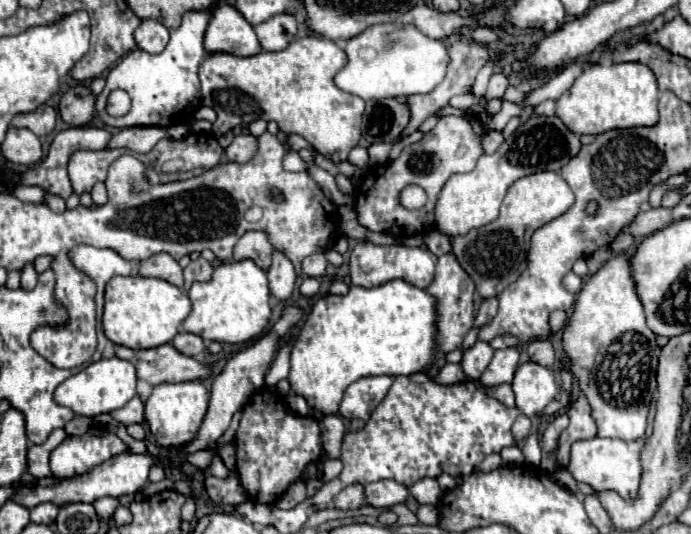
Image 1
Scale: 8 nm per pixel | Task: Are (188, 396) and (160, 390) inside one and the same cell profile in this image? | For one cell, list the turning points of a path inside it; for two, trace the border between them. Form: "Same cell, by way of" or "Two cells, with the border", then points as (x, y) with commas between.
Same cell, by way of (190, 392)

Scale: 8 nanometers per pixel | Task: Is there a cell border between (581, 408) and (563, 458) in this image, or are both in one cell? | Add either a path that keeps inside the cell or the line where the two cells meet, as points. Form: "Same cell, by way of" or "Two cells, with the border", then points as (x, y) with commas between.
Same cell, by way of (563, 457)

